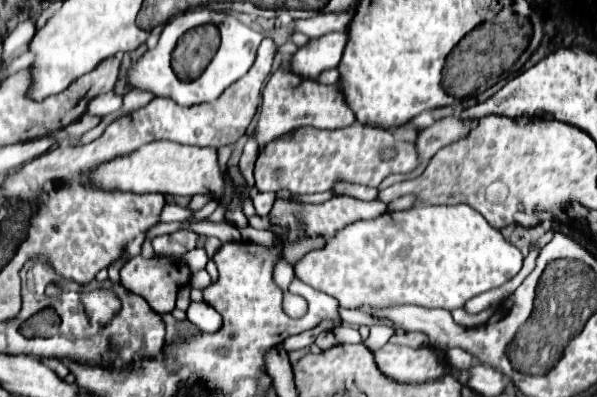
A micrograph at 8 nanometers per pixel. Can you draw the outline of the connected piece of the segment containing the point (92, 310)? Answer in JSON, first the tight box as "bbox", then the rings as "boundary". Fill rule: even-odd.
{"bbox":[80,287,122,327],"boundary":[[[96,287],[92,291],[84,291],[80,302],[88,315],[88,321],[96,323],[98,327],[104,327],[108,321],[112,321],[122,307],[118,295],[110,287]]]}

